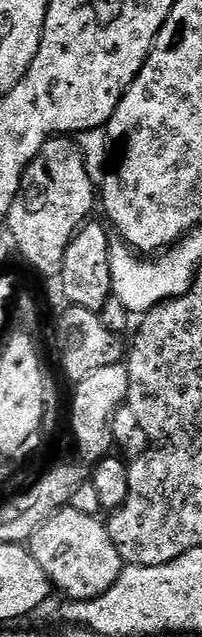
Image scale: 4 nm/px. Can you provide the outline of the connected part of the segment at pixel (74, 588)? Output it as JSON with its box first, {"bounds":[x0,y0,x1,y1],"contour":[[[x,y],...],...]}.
{"bounds":[30,508,125,600],"contour":[[[70,508],[58,510],[30,540],[31,555],[41,564],[56,591],[68,599],[93,600],[101,592],[109,592],[121,576],[125,563],[109,540],[106,525],[96,516],[85,516]]]}

